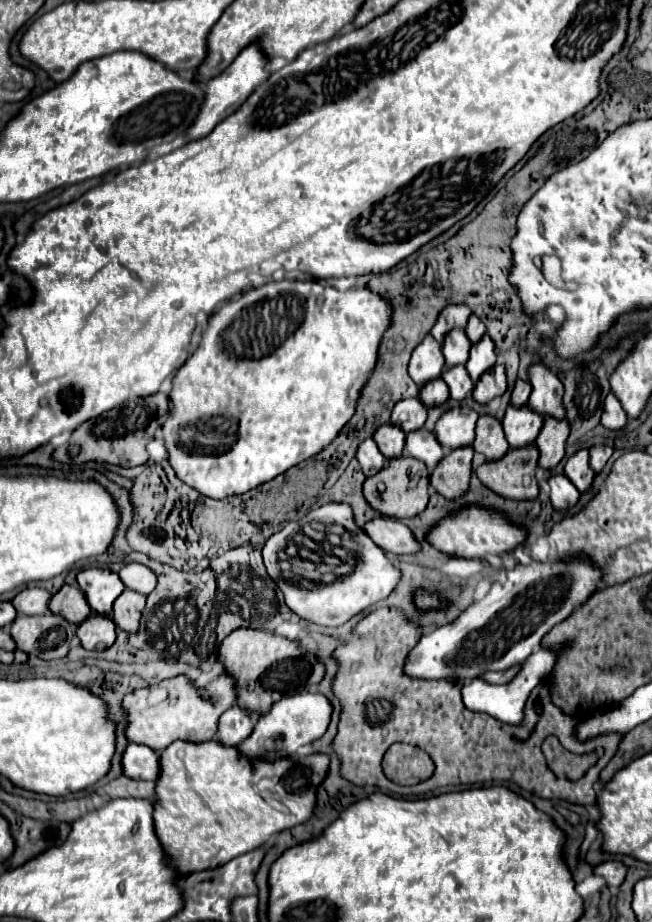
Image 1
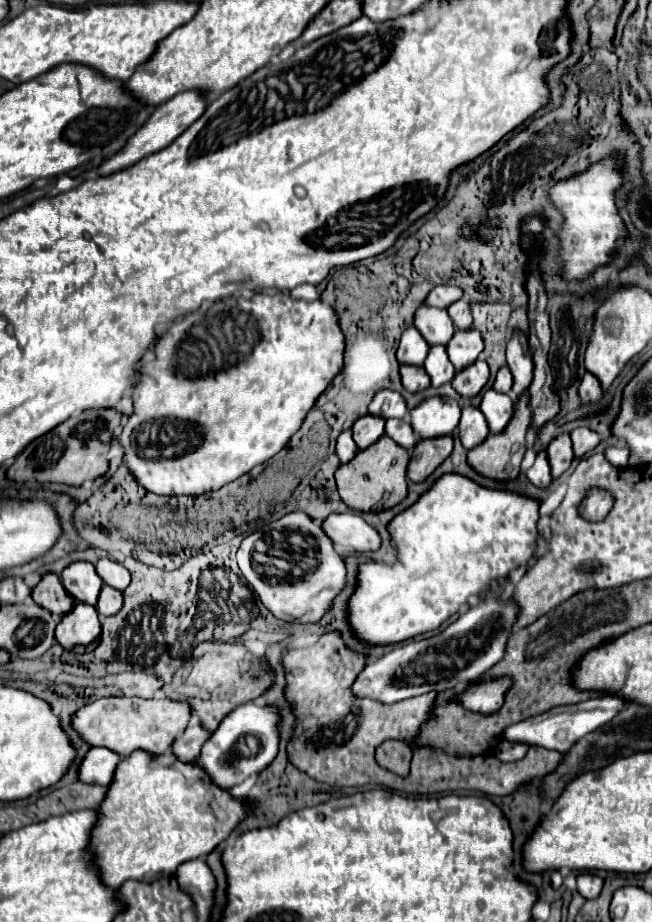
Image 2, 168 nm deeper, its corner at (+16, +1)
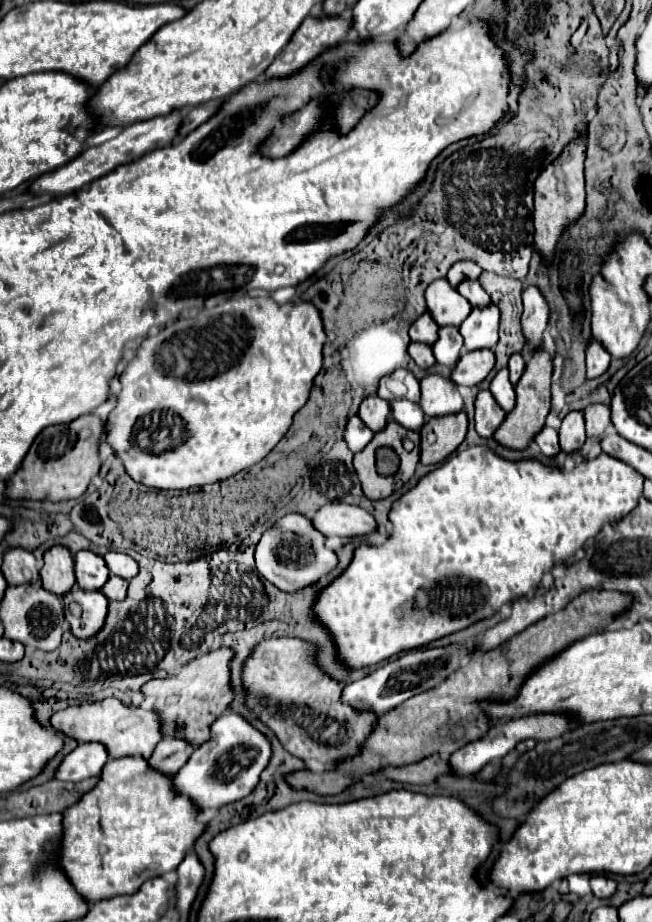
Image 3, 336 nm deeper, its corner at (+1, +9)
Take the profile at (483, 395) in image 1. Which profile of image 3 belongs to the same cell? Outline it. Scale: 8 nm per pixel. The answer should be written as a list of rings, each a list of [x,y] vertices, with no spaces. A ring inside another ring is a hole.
[[[491,350],[467,352],[461,356],[455,370],[451,372],[451,380],[461,386],[477,386],[489,376],[493,368],[495,368],[495,356]]]

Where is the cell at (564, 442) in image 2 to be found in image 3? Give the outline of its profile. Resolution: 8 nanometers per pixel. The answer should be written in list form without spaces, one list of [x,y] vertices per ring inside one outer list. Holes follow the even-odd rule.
[[[569,412],[563,418],[563,424],[559,428],[559,440],[561,440],[561,450],[565,454],[577,452],[585,444],[585,422],[583,422],[583,412]]]

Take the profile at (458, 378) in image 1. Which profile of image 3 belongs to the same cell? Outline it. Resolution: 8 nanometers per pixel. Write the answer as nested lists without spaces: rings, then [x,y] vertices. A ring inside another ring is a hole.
[[[445,326],[439,328],[439,340],[433,344],[433,354],[439,364],[453,368],[459,362],[463,350],[463,336],[459,334],[459,328]]]

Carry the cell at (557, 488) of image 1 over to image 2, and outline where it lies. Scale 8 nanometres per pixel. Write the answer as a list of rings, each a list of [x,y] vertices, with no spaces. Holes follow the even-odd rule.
[[[544,450],[538,452],[536,462],[528,468],[526,476],[530,478],[530,482],[532,482],[534,486],[540,486],[540,488],[546,488],[546,486],[552,482],[550,466],[548,466],[548,458],[546,458],[546,452],[544,452]]]

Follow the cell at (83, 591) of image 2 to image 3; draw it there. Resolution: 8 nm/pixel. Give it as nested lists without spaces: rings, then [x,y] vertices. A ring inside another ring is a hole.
[[[81,550],[75,554],[75,576],[81,590],[101,590],[111,572],[101,556],[89,550]]]

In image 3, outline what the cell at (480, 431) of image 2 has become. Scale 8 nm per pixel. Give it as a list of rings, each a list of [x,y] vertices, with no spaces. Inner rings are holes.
[[[481,390],[475,400],[475,428],[481,438],[491,438],[505,420],[503,408],[495,402],[489,390]]]

